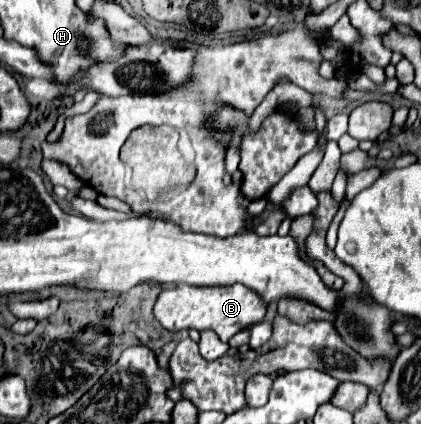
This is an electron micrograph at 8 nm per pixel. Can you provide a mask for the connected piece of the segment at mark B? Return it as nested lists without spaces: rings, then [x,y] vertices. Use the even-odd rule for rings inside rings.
[[[243,284],[233,286],[221,286],[221,288],[195,288],[195,286],[175,286],[169,290],[163,290],[157,296],[155,302],[155,318],[159,324],[169,330],[213,330],[223,342],[229,342],[231,336],[235,336],[239,330],[253,326],[263,320],[265,316],[265,302],[257,292],[251,292],[249,288],[243,288]]]

